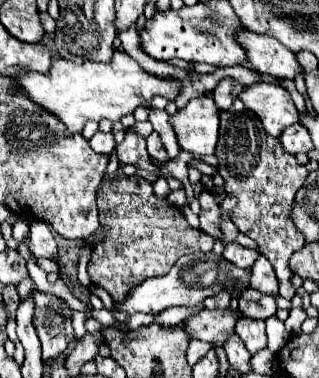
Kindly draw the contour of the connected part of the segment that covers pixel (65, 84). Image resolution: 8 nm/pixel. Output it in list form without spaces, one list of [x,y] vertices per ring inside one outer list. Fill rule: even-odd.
[[[114,51],[110,63],[74,63],[66,59],[54,59],[50,73],[22,73],[16,77],[16,83],[38,105],[60,117],[70,131],[82,131],[86,121],[118,121],[122,119],[122,115],[134,113],[136,107],[150,103],[156,95],[174,101],[182,85],[178,83],[178,79],[162,79],[150,75],[148,71],[138,67],[138,63],[130,55],[126,55],[126,51]]]

